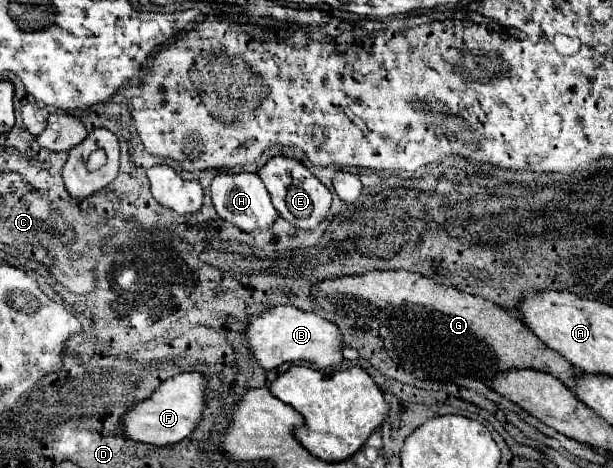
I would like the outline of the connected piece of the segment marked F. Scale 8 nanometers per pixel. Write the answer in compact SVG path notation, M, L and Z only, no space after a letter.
M181 373L173 379L167 379L161 383L161 387L141 405L135 405L133 411L129 411L123 417L123 433L135 441L153 443L159 447L173 445L189 437L195 427L203 419L205 411L205 399L207 399L209 379L203 373Z

